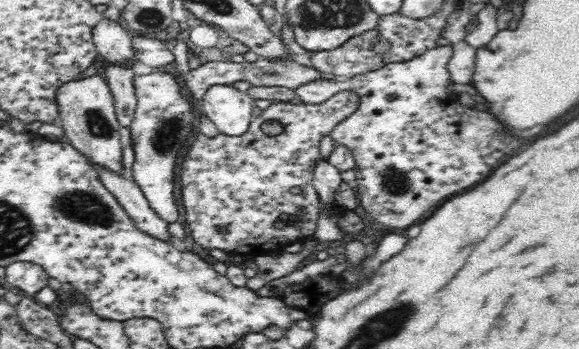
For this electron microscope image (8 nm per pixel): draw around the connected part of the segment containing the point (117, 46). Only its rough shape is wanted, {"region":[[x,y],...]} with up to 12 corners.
{"region":[[101,18],[93,43],[102,63],[135,64],[131,37]]}

